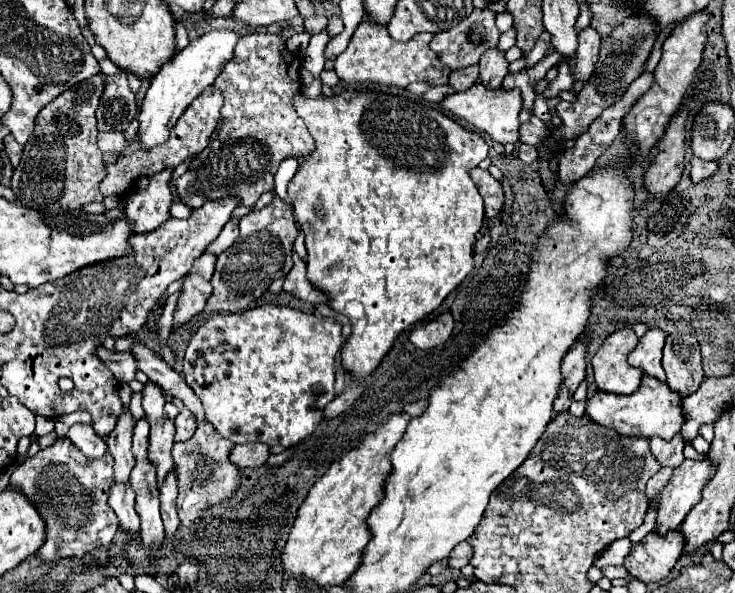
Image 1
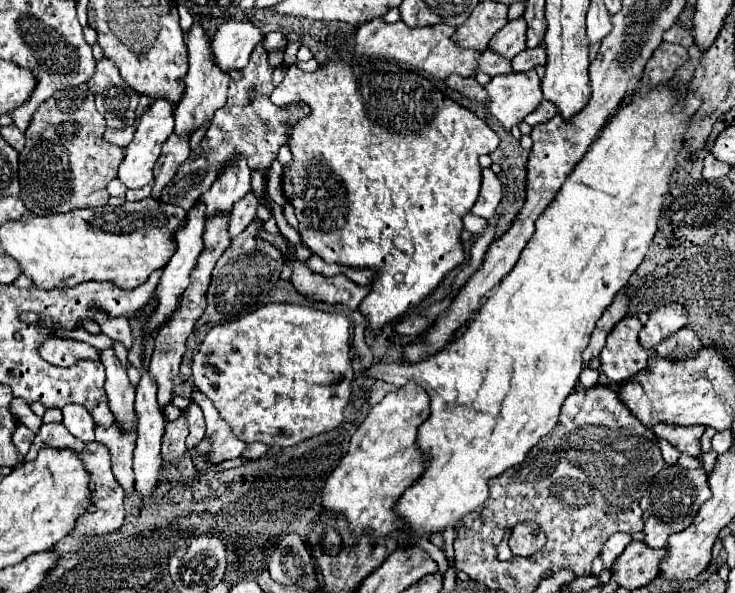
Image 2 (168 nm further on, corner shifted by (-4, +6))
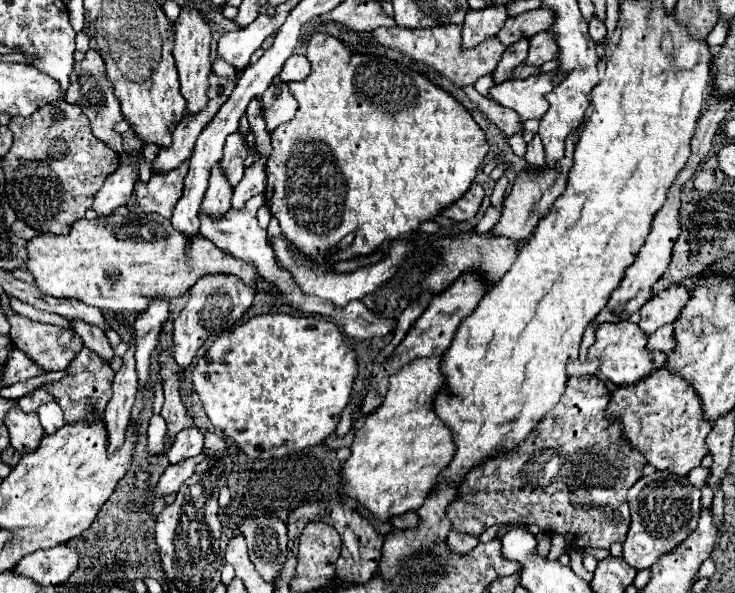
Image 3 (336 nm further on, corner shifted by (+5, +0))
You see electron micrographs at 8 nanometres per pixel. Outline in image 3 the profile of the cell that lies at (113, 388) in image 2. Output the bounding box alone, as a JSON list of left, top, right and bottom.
[69,320,113,362]

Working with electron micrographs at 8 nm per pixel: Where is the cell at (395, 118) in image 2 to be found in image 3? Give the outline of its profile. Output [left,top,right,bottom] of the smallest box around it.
[265,32,489,266]

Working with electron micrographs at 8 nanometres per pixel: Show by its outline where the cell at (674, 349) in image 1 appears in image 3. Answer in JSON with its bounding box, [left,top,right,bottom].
[647,324,676,352]

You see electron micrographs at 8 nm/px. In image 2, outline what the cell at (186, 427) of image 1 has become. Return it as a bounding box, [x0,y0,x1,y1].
[184,402,206,452]

